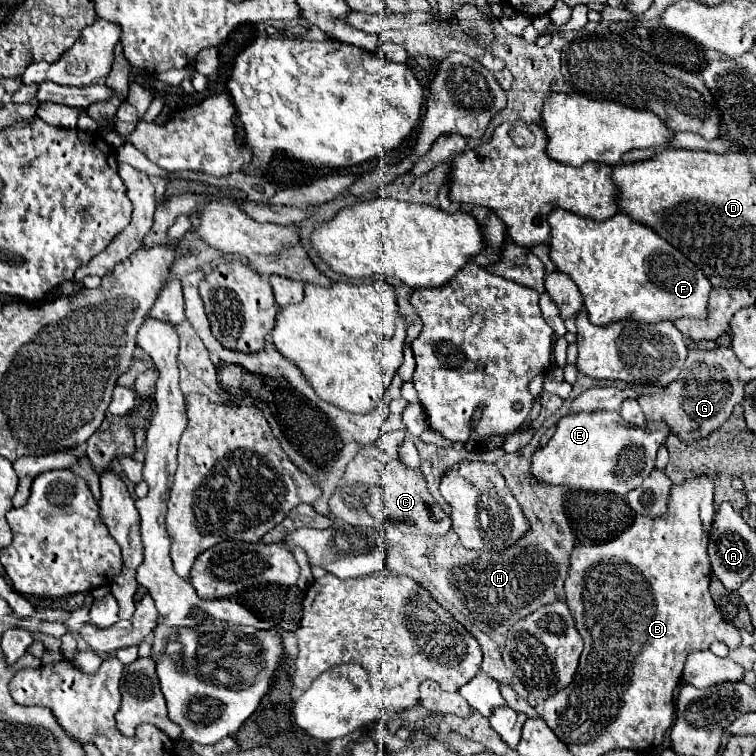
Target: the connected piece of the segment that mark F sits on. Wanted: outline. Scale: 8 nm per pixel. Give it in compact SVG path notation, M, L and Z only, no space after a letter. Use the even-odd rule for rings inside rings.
M560 207L548 215L548 223L552 227L550 257L556 263L556 269L568 273L578 285L584 307L588 309L588 319L594 325L608 325L622 319L642 323L676 321L682 317L704 319L708 315L708 295L712 285L688 257L676 251L676 247L656 235L656 231L652 231L648 225L632 221L626 213L616 213L606 221L596 221L564 211Z

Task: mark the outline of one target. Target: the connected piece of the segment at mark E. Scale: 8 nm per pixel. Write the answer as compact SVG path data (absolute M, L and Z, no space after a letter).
M614 411L570 413L558 421L558 429L546 447L532 455L532 473L536 479L552 485L570 485L574 489L612 491L626 495L640 487L644 477L654 469L658 447L670 435L666 423L644 427L628 425Z

